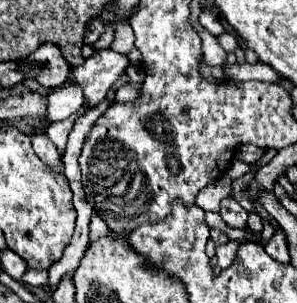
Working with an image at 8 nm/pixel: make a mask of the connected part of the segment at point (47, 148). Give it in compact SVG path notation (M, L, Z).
M31 133L31 145L37 151L37 155L43 159L43 163L61 163L61 155L57 151L57 147L51 143L51 139L45 133Z

